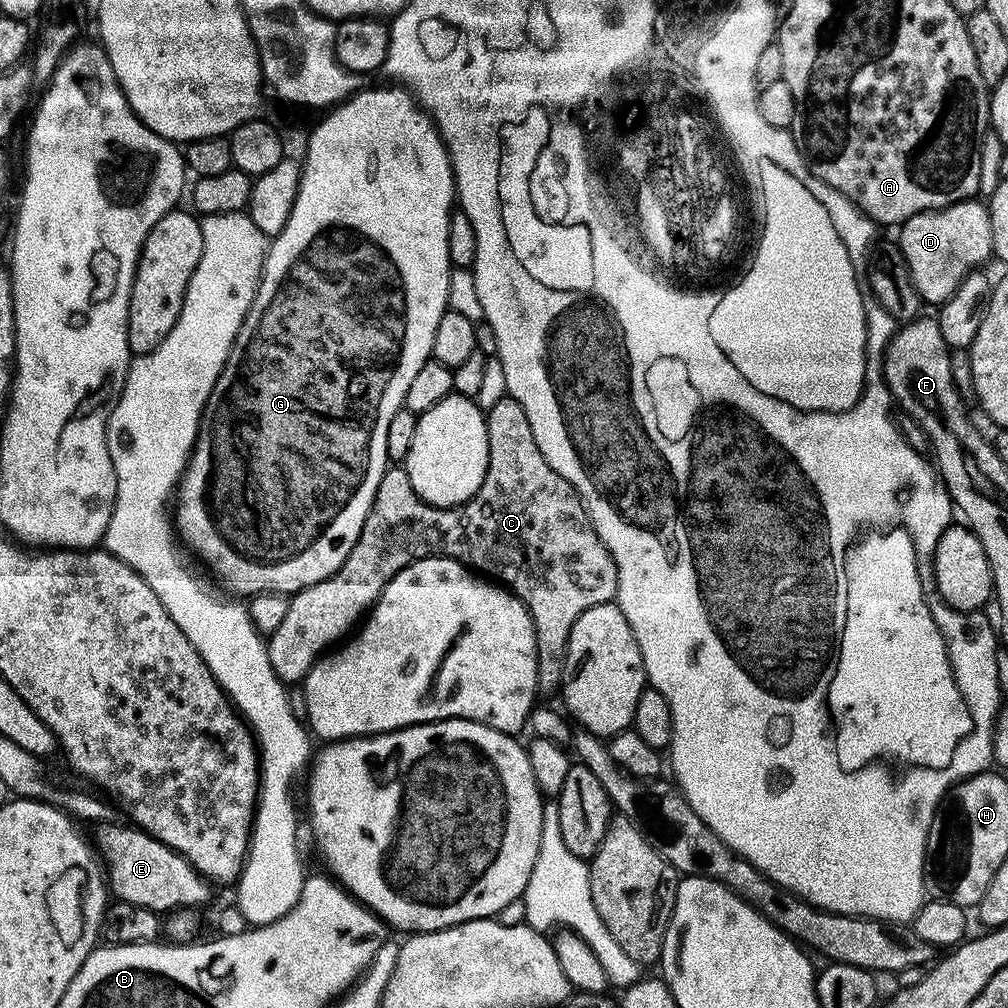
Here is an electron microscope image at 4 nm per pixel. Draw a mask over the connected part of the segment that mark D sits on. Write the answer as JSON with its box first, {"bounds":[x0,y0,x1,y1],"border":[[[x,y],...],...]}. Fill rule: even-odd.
{"bounds":[898,198,994,306],"border":[[[973,198],[970,200],[960,200],[957,204],[951,204],[945,208],[938,208],[934,212],[923,212],[918,214],[914,218],[905,220],[903,224],[899,225],[898,232],[900,232],[900,237],[898,237],[898,243],[902,254],[906,258],[906,266],[910,270],[910,278],[914,282],[914,286],[918,290],[921,301],[925,305],[933,304],[933,306],[939,306],[948,300],[956,293],[958,286],[962,281],[967,280],[969,276],[973,275],[981,266],[984,266],[984,263],[989,259],[993,259],[994,253],[992,247],[994,246],[994,234],[992,233],[992,227],[990,226],[990,214],[988,213],[987,207],[983,203],[979,204],[979,199]]]}

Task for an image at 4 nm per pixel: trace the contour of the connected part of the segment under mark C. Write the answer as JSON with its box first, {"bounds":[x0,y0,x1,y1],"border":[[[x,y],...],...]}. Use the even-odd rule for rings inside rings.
{"bounds":[267,398,618,693],"border":[[[511,398],[499,400],[487,409],[486,419],[486,474],[480,489],[466,503],[453,504],[450,508],[428,504],[414,490],[407,467],[390,466],[385,470],[382,482],[378,482],[378,494],[374,494],[370,514],[366,514],[362,534],[358,534],[358,542],[354,542],[354,550],[350,550],[346,562],[342,562],[334,575],[295,593],[288,601],[286,618],[282,618],[278,630],[267,637],[270,666],[274,666],[274,674],[278,674],[285,685],[292,686],[295,680],[296,683],[303,681],[321,653],[343,641],[361,623],[362,614],[380,599],[382,590],[392,581],[394,574],[427,556],[449,556],[499,582],[527,606],[536,631],[536,687],[541,693],[555,693],[561,687],[568,639],[574,624],[591,607],[615,601],[618,570],[610,550],[602,538],[598,538],[575,486],[555,472],[550,462],[546,462],[542,450],[538,450],[538,442],[534,442],[530,422],[519,402]]]}

